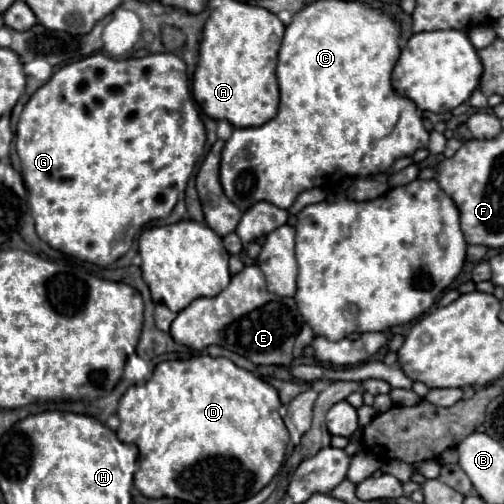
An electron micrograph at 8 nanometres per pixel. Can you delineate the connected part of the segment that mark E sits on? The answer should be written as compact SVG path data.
M246 265L240 273L232 275L230 285L218 293L218 297L200 297L182 309L172 321L170 335L180 345L196 351L208 345L224 345L250 359L254 365L290 365L292 347L302 323L294 299L270 293L260 267Z

